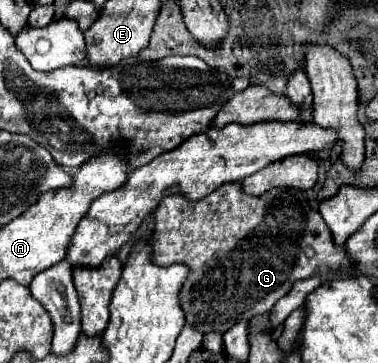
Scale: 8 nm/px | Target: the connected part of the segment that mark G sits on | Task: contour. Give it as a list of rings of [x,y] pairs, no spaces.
[[[222,184],[210,196],[198,202],[186,202],[184,196],[166,196],[154,214],[152,262],[158,266],[184,264],[190,268],[186,282],[180,290],[180,306],[186,324],[194,330],[208,334],[224,334],[238,322],[248,322],[254,316],[270,312],[270,306],[290,292],[296,280],[314,274],[326,276],[328,272],[348,272],[354,262],[344,246],[336,246],[330,228],[322,216],[310,208],[306,194],[290,188],[274,188],[264,196],[246,196],[238,184]]]

